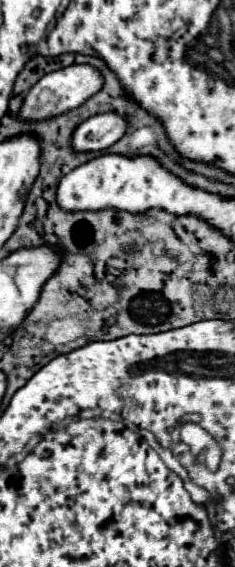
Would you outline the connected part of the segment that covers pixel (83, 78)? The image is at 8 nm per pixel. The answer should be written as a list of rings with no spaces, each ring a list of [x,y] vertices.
[[[73,64],[61,70],[55,70],[51,74],[45,74],[25,96],[23,106],[17,114],[19,120],[49,120],[49,118],[57,118],[69,110],[75,110],[77,106],[81,106],[87,98],[91,98],[93,94],[97,94],[97,90],[101,90],[103,86],[103,78],[101,74],[89,66],[89,64]]]

